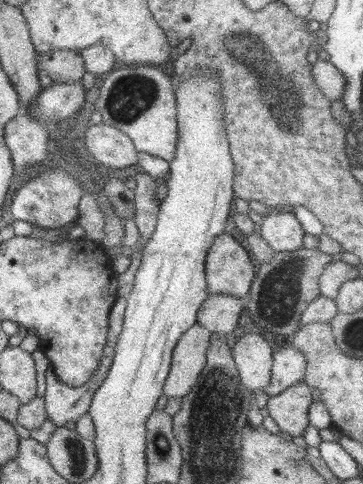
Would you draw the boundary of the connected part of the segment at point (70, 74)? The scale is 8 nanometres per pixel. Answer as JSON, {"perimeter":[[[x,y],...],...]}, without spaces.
{"perimeter":[[[55,49],[51,52],[38,54],[38,71],[43,71],[55,83],[81,83],[85,69],[80,55],[69,49]]]}

